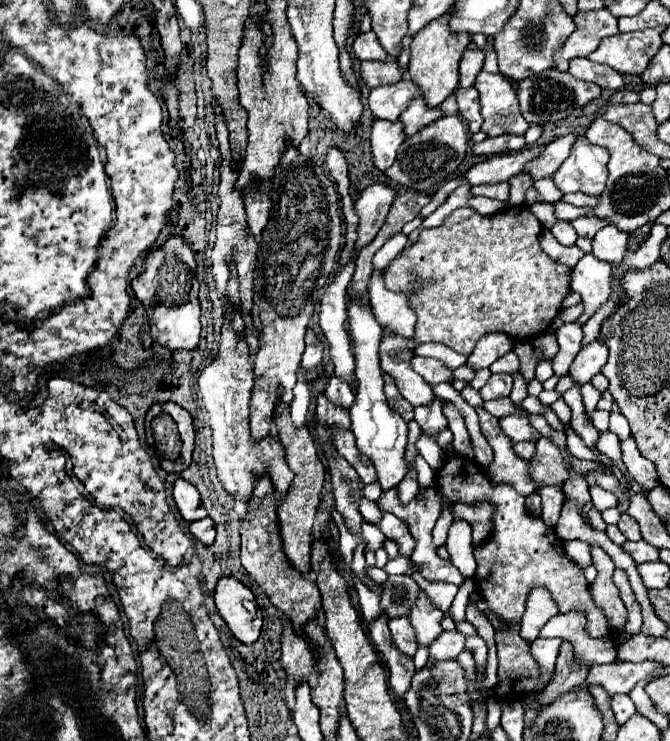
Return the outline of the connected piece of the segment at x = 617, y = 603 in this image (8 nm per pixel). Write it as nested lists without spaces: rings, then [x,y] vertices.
[[[592,548],[592,558],[594,558],[594,566],[598,570],[598,576],[590,584],[588,590],[590,590],[596,606],[600,606],[600,610],[604,612],[612,634],[620,634],[620,630],[624,628],[624,624],[628,620],[628,614],[618,596],[618,588],[612,582],[614,562],[600,548]]]

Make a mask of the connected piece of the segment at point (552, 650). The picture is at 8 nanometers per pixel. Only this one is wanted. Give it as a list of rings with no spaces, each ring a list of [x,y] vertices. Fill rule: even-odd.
[[[536,638],[536,642],[530,644],[530,652],[536,658],[536,662],[540,664],[542,670],[542,680],[548,684],[550,682],[550,674],[554,672],[554,656],[558,656],[558,648],[560,648],[560,638]]]

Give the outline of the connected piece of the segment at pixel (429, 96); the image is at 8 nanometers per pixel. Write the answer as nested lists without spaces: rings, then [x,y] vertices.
[[[452,12],[442,14],[440,18],[432,20],[428,26],[424,26],[410,44],[410,66],[408,74],[412,82],[420,86],[420,92],[424,94],[428,106],[440,106],[456,88],[458,88],[458,62],[462,58],[462,52],[470,44],[470,34],[456,34],[448,28]]]

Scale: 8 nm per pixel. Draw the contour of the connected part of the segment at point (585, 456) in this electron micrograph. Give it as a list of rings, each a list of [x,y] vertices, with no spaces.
[[[572,428],[566,430],[566,436],[568,436],[568,450],[570,450],[576,458],[582,458],[582,460],[600,460],[600,454],[596,454],[596,452],[590,450],[588,446],[584,446],[582,438],[580,438]]]

